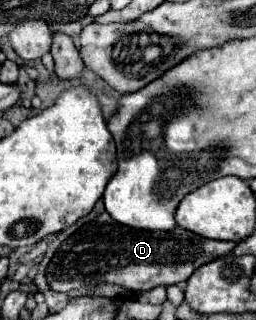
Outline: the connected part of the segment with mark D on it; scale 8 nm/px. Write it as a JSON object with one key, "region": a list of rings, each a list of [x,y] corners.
{"region":[[[107,212],[99,214],[93,222],[83,224],[75,234],[71,234],[55,252],[47,266],[47,284],[53,292],[69,292],[79,290],[93,284],[117,284],[133,292],[153,290],[157,286],[173,286],[179,282],[185,282],[193,270],[199,266],[211,262],[213,258],[225,256],[235,248],[235,242],[221,242],[221,240],[207,240],[203,236],[197,236],[181,226],[175,226],[175,230],[135,230],[129,226],[123,226],[115,222]]]}

